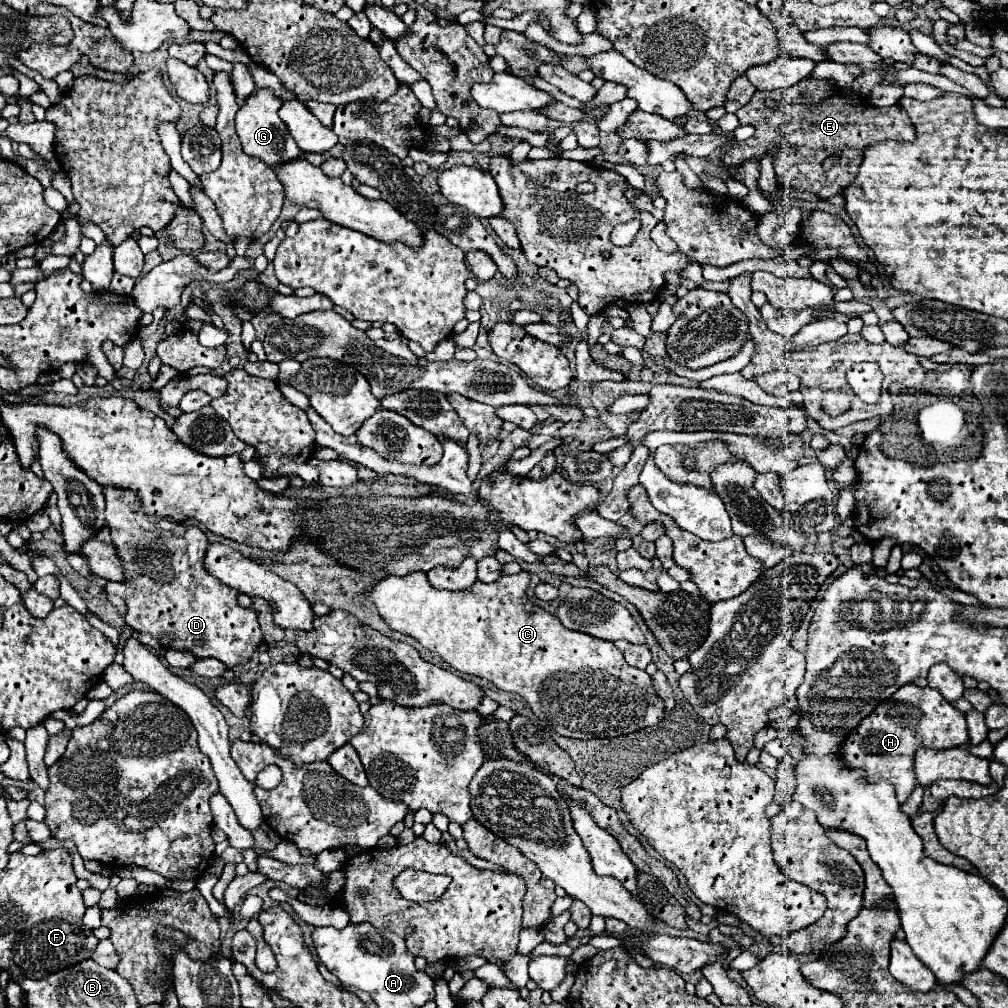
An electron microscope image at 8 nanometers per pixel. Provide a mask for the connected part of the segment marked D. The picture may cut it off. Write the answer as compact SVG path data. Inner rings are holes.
M103 488L105 492L105 522L111 530L113 544L119 552L121 564L125 568L125 582L107 582L105 592L117 594L127 604L127 624L137 632L147 632L163 644L163 648L183 650L195 658L217 658L227 670L233 670L251 660L253 652L263 644L263 636L257 624L257 616L251 608L241 608L237 604L237 592L227 588L215 576L203 570L203 558L207 550L205 534L191 524L173 522L167 518L155 518L143 512L137 492L121 488Z

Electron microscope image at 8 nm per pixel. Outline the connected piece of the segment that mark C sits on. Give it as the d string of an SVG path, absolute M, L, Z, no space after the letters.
M411 572L403 578L387 576L375 584L367 596L393 630L415 638L421 646L439 654L455 670L485 678L505 692L519 694L531 706L533 714L547 720L559 736L583 740L611 738L659 724L663 720L663 700L655 694L651 676L645 670L629 666L613 642L573 632L553 614L533 606L525 596L527 586L529 574L519 572L513 576L501 576L493 584L477 582L471 590L451 592L433 588L427 574Z

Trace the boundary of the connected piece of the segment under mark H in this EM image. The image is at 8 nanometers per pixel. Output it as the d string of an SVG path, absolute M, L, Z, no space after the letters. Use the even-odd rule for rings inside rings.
M905 684L895 692L891 698L881 702L873 714L869 714L855 732L843 742L843 762L849 764L851 768L863 768L867 772L869 782L879 782L879 780L889 780L895 790L897 790L897 800L903 804L907 800L907 792L911 792L917 786L915 774L913 774L913 756L915 750L925 746L925 748L935 748L935 750L945 750L945 748L957 748L961 744L969 742L967 736L967 724L965 724L965 714L953 708L937 690L933 688L919 688L917 684Z

